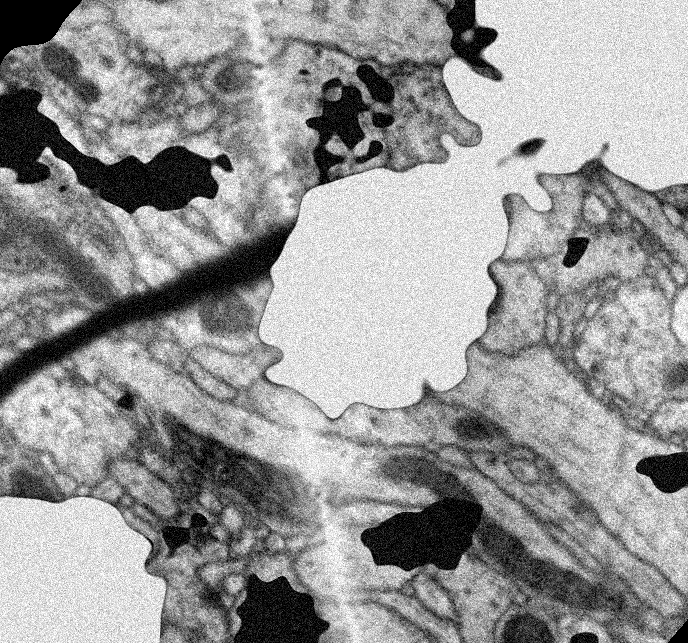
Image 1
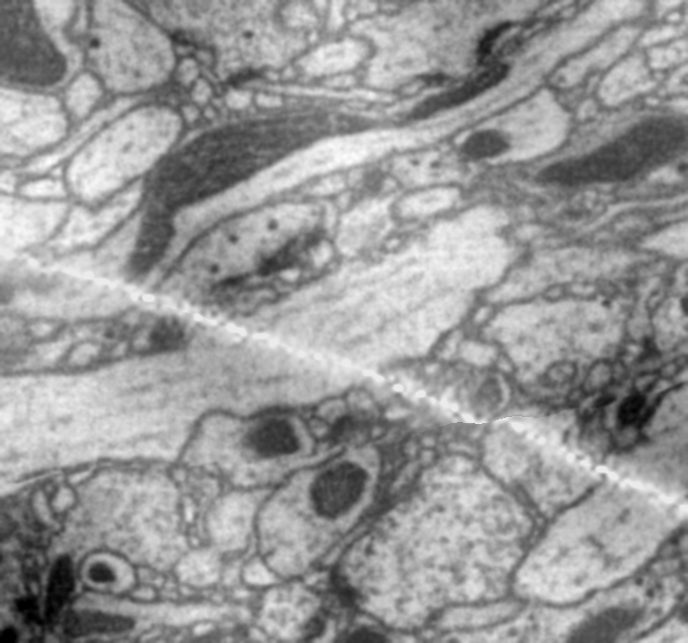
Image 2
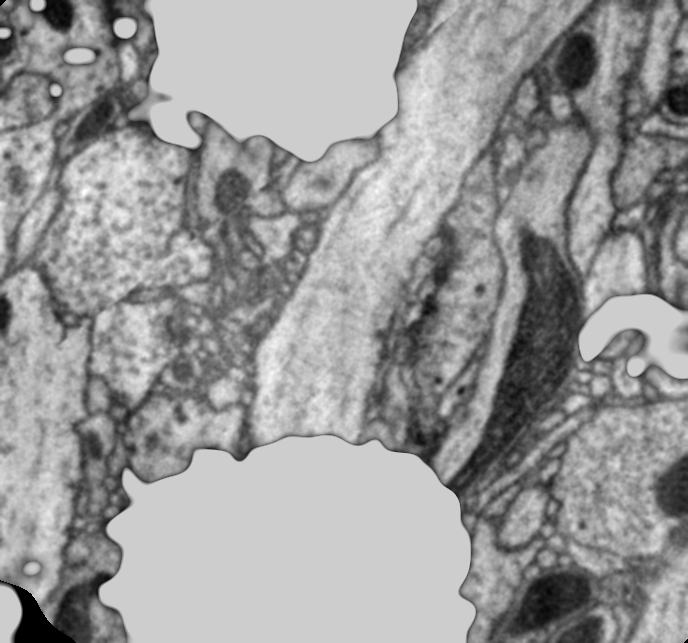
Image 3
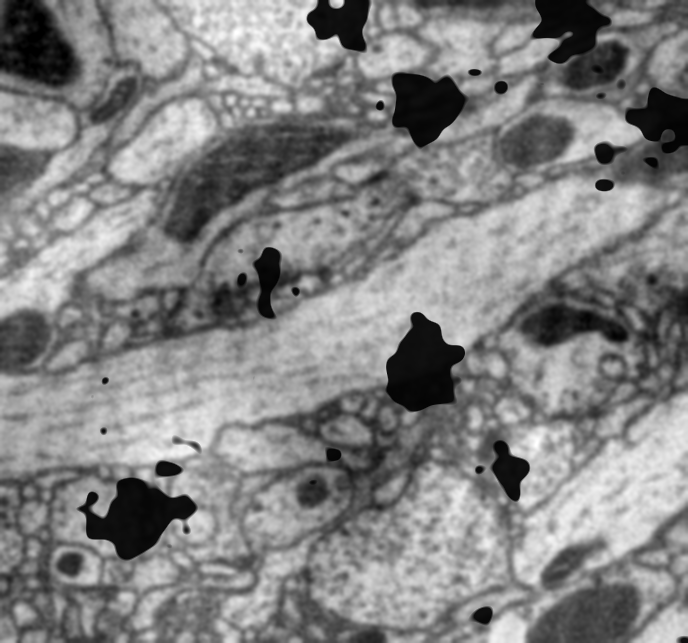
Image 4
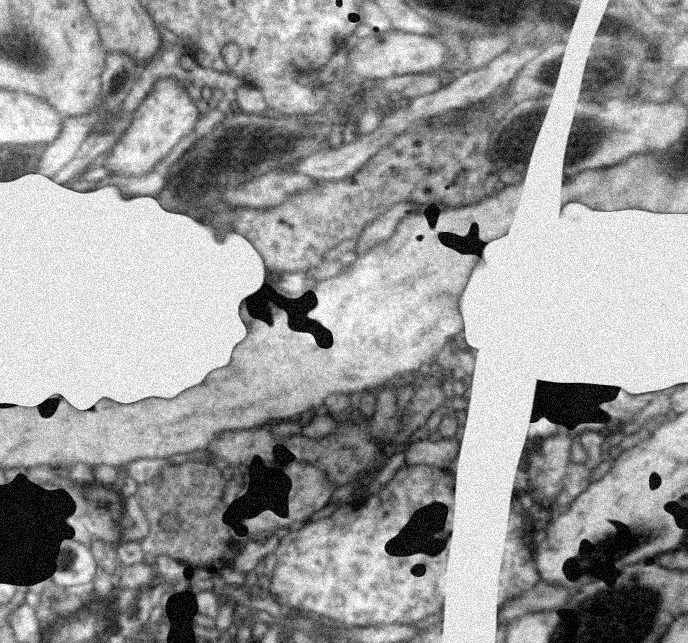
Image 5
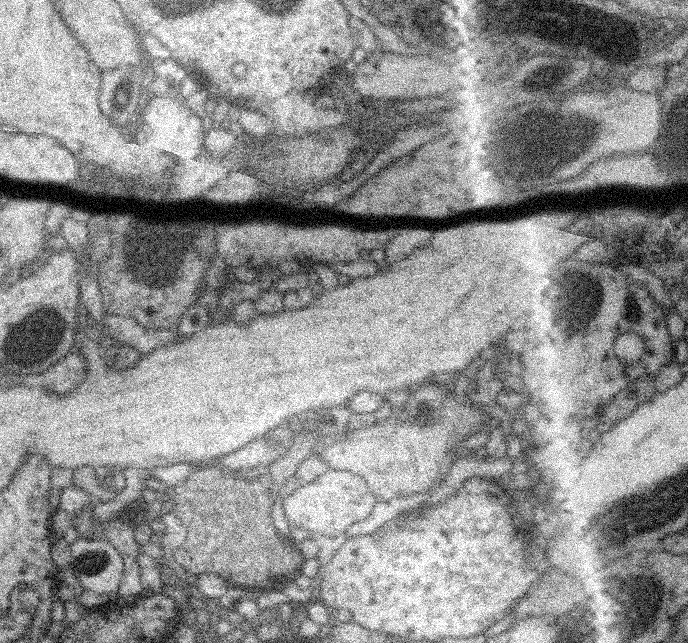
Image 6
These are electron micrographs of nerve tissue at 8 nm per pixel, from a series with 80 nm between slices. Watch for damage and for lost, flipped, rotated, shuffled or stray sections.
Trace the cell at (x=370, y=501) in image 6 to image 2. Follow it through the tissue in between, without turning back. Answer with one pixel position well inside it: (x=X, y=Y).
(x=296, y=527)

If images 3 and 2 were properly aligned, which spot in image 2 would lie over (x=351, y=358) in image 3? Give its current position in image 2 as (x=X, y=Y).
(x=359, y=289)

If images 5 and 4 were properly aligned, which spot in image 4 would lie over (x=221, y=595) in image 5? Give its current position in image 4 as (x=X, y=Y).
(x=250, y=601)

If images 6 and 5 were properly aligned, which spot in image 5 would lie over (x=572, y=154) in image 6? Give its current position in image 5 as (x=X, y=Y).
(x=608, y=146)

